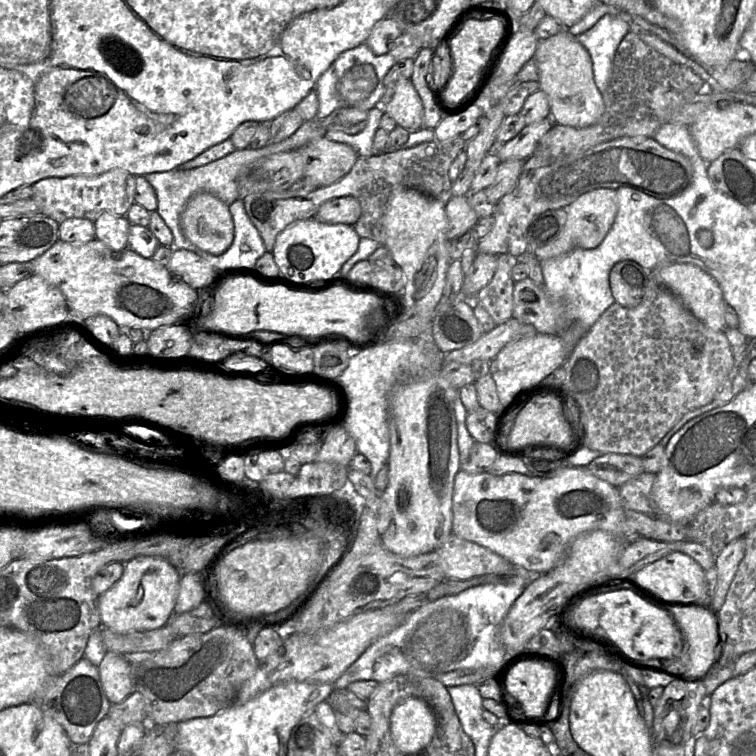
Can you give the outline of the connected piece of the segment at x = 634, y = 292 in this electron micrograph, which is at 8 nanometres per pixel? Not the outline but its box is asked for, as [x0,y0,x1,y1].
[609,260,651,308]

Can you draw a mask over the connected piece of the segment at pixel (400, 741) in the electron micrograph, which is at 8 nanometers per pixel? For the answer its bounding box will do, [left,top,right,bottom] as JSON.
[390,698,436,755]

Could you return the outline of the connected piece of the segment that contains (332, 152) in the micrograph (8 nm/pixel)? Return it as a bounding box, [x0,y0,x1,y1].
[305,138,359,188]

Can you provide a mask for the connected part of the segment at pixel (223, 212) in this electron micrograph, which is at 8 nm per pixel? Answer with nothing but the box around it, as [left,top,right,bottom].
[180,193,234,255]

